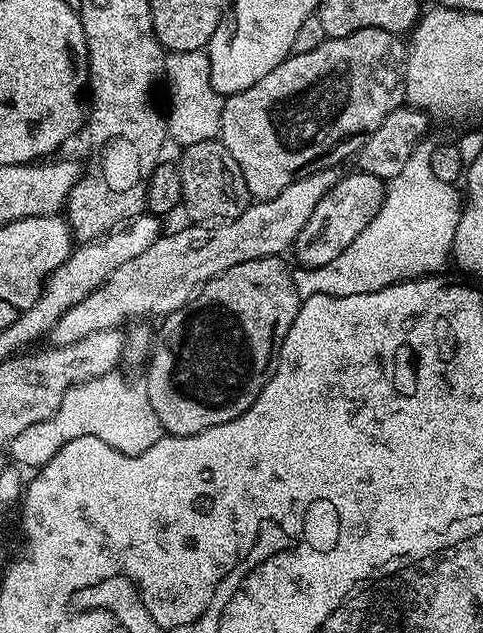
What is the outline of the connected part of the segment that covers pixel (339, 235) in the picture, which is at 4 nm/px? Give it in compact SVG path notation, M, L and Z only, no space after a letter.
M353 172L354 174L343 173L338 182L330 189L316 204L316 212L308 216L308 224L300 228L300 236L294 242L293 253L298 253L298 258L303 267L313 268L320 264L328 264L364 232L368 224L372 224L372 216L380 212L380 204L386 199L386 182L381 178Z

